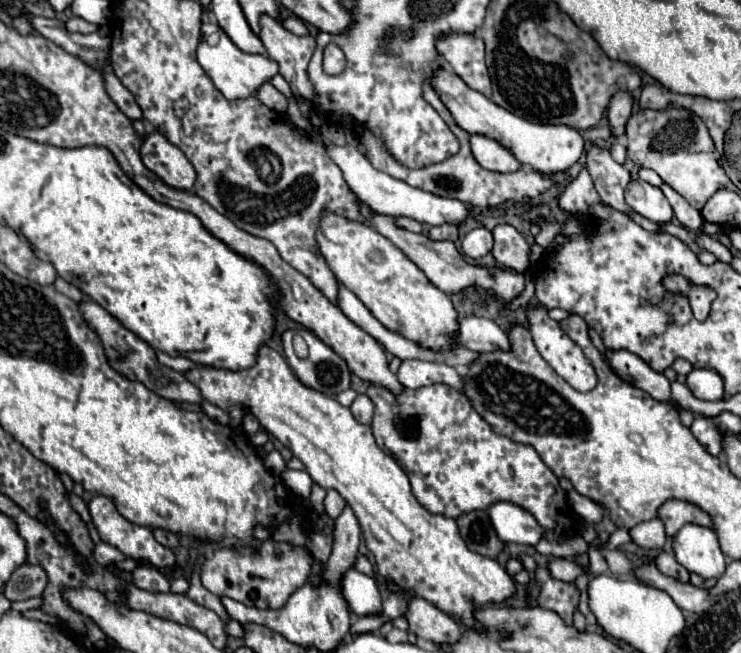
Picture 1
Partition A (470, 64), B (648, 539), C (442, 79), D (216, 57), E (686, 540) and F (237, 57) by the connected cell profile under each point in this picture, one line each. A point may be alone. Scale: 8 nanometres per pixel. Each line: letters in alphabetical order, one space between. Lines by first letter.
A
B
C
D F
E

